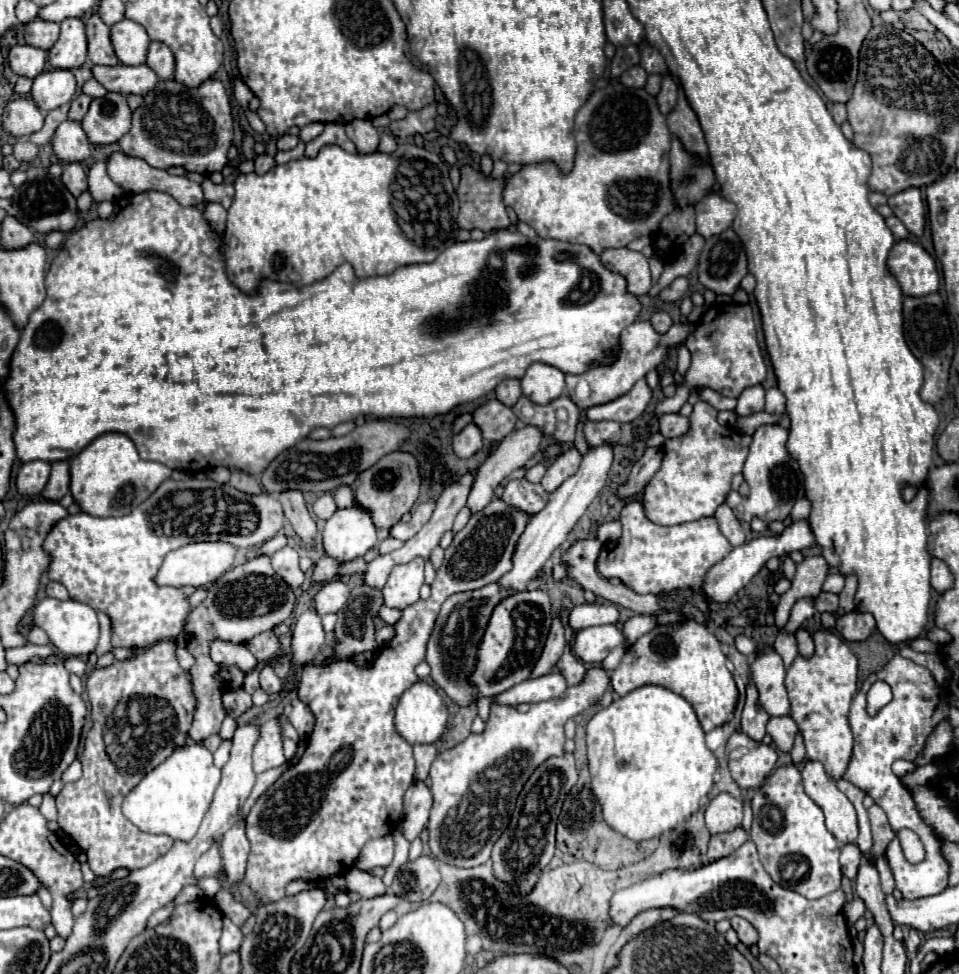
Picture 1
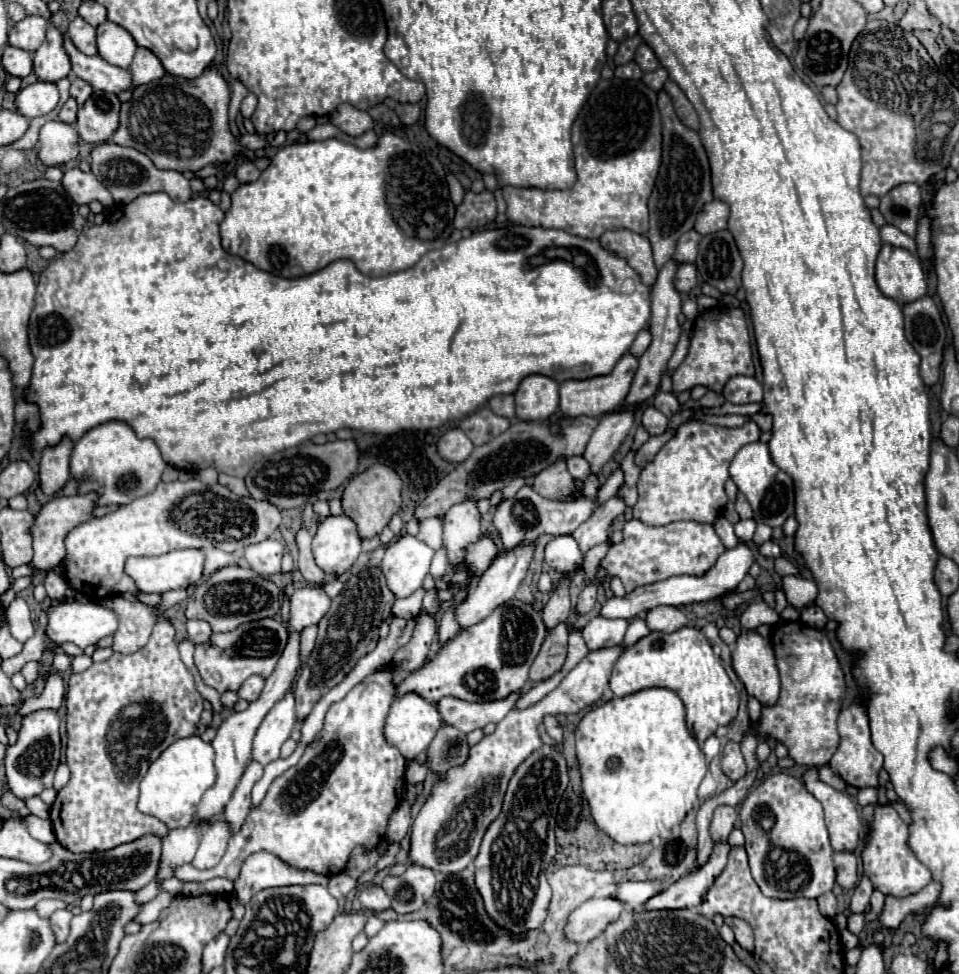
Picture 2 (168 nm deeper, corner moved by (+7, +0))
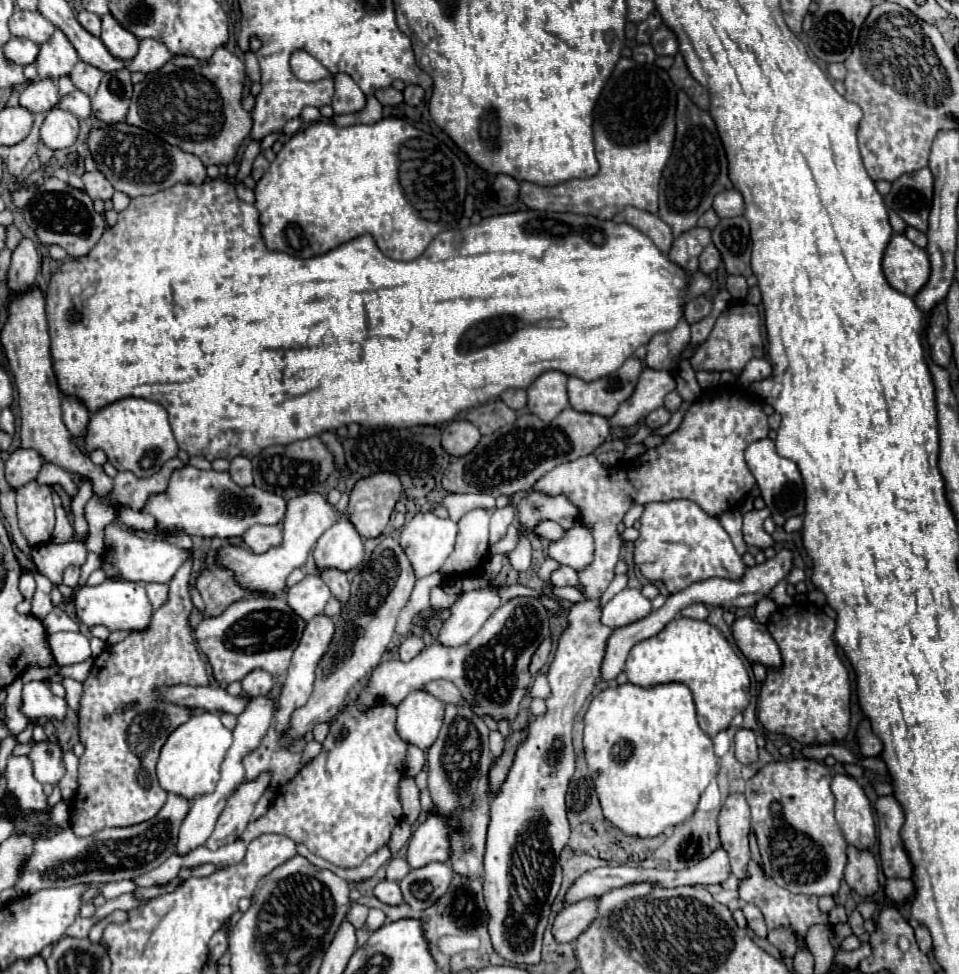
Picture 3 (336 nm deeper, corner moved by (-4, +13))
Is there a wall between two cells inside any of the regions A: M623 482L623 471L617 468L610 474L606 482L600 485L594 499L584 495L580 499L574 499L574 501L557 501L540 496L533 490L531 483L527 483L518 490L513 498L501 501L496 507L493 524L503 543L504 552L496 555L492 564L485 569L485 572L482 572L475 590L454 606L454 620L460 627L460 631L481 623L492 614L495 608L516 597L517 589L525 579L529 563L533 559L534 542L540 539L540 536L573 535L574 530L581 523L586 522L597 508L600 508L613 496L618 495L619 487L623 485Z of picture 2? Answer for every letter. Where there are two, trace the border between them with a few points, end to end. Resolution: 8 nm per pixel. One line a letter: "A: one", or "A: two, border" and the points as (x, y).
A: two, border (533, 543), (528, 541), (511, 550), (504, 549)

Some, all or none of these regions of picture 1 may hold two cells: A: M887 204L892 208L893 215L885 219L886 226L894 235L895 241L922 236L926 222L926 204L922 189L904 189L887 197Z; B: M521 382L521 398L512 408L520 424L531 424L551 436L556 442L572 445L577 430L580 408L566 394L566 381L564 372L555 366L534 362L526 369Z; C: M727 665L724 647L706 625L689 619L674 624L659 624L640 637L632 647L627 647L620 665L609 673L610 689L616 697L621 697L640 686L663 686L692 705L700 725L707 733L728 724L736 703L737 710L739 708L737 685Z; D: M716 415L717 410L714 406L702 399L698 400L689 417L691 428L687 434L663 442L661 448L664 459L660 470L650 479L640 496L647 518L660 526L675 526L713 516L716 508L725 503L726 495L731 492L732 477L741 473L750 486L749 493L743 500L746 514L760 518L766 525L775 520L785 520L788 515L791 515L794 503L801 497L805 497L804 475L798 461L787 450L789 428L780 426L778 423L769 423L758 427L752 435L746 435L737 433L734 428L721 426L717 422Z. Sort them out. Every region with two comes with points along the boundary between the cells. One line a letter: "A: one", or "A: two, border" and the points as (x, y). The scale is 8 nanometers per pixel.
A: two, border (893, 214), (903, 225), (911, 236)
B: two, border (565, 394), (543, 404), (533, 402), (526, 395), (522, 395)
C: one
D: two, border (751, 435), (747, 454), (741, 473)

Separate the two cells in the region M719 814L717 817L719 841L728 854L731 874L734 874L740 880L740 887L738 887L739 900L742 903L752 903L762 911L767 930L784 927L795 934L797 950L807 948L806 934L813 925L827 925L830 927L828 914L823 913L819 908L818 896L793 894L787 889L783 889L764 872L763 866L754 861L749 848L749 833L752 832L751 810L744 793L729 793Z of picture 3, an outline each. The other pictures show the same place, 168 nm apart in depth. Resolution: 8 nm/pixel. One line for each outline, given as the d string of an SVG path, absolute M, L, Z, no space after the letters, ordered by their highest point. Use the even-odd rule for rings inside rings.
M729 793L719 814L720 844L728 854L731 874L742 880L747 876L747 863L752 857L749 848L751 810L744 793Z
M749 858L747 863L747 876L740 880L738 887L738 898L742 903L752 903L762 911L764 915L765 925L767 930L778 929L784 927L792 931L796 937L797 950L807 948L806 934L813 925L827 925L828 914L823 913L819 908L819 898L817 895L808 894L793 894L787 889L778 886L772 877L769 877L754 859Z

